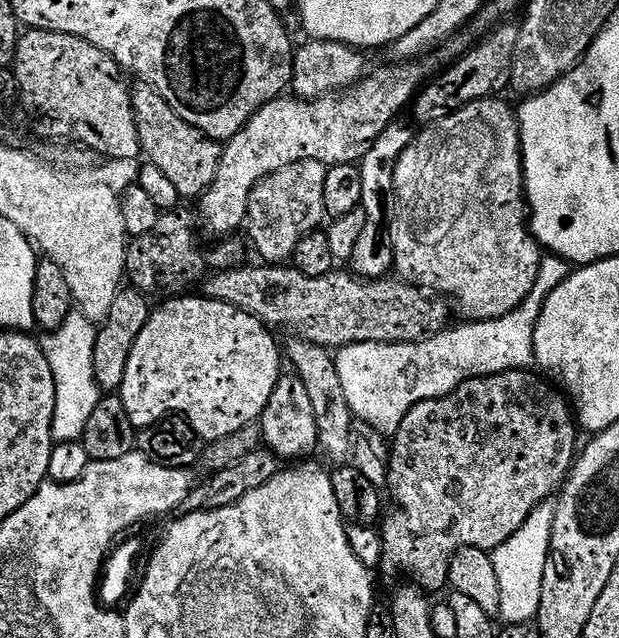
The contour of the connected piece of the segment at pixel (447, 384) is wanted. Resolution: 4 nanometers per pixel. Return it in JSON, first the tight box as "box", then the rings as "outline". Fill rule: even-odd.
{"box":[334,254,569,440],"outline":[[[548,254],[543,257],[540,265],[538,286],[532,289],[532,293],[513,312],[507,312],[505,316],[497,316],[494,320],[460,322],[464,324],[458,325],[457,328],[448,328],[445,332],[437,331],[419,343],[345,344],[334,356],[338,378],[341,379],[344,391],[344,403],[349,406],[357,421],[360,419],[376,435],[390,440],[395,437],[396,432],[401,428],[404,416],[415,404],[448,396],[462,381],[471,380],[474,376],[512,374],[520,370],[516,368],[524,368],[528,363],[531,365],[536,359],[534,350],[536,319],[540,316],[546,294],[564,283],[569,275],[569,261]]]}

